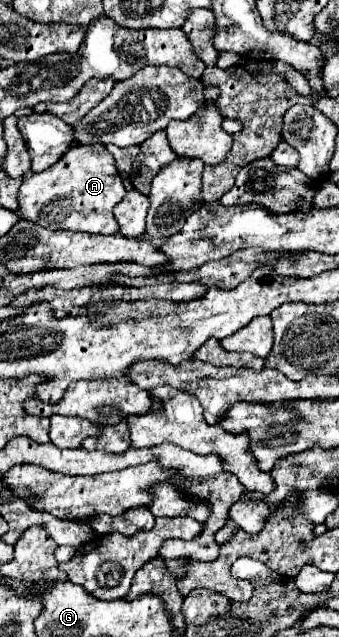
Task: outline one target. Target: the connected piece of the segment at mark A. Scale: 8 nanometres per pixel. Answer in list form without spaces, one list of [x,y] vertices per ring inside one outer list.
[[[78,145],[70,147],[70,153],[62,155],[58,163],[42,173],[32,173],[24,177],[18,191],[18,213],[24,219],[42,223],[50,229],[70,229],[100,235],[116,235],[118,223],[114,219],[114,205],[122,201],[126,189],[122,177],[116,171],[114,157],[104,145]]]

